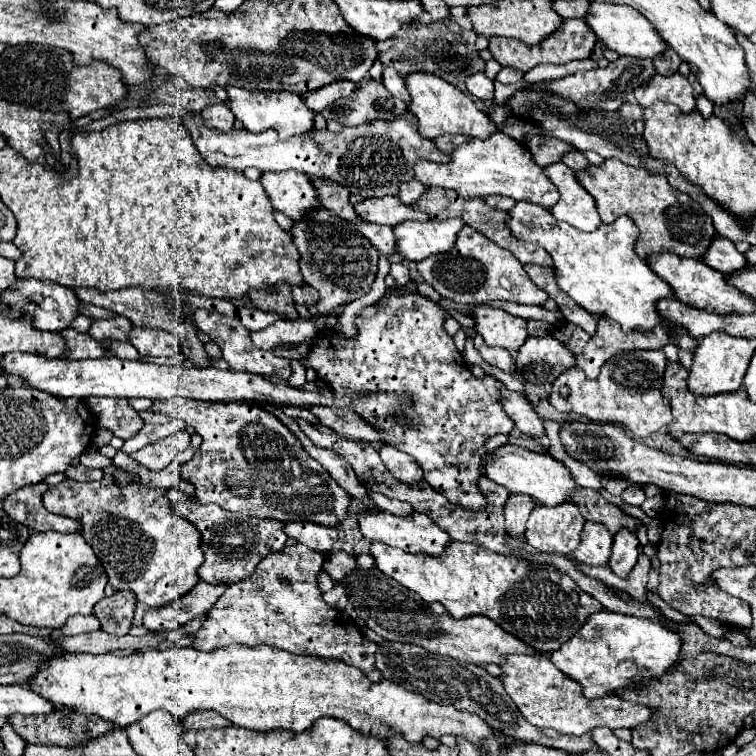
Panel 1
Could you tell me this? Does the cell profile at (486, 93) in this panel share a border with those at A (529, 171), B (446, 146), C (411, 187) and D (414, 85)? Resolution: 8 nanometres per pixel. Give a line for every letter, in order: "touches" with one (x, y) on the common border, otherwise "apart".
A: apart
B: apart
C: apart
D: touches (471, 97)

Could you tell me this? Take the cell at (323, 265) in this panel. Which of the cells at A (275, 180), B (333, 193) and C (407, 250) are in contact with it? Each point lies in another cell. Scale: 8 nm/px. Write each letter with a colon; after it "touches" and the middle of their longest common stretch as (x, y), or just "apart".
A: touches (307, 213)
B: touches (336, 214)
C: apart

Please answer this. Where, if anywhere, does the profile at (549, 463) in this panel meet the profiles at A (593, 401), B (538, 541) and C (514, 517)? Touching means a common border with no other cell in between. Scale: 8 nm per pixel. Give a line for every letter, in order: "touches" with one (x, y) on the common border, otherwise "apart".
A: apart
B: touches (552, 506)
C: touches (525, 494)

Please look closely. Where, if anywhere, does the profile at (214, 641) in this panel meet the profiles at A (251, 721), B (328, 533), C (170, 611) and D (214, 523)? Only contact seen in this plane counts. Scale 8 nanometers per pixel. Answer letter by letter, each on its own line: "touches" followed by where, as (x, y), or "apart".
A: touches (297, 654)
B: touches (310, 548)
C: touches (216, 602)
D: touches (256, 564)

